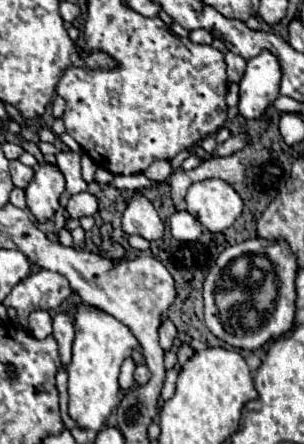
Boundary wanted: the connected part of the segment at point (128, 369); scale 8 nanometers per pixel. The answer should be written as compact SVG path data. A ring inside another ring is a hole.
M126 359L122 363L122 371L120 371L120 389L122 391L128 391L134 387L134 361L132 359Z

